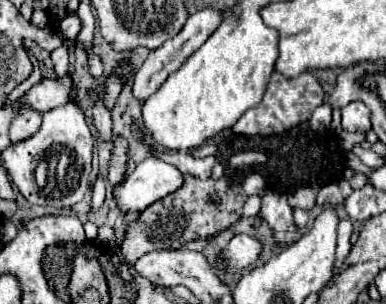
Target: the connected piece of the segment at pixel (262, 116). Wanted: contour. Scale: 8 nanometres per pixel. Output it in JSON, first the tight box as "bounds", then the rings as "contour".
{"bounds":[233,71,323,137],"contour":[[[275,71],[269,81],[263,101],[257,107],[245,111],[243,117],[233,125],[233,131],[241,133],[241,135],[261,135],[261,137],[283,133],[287,129],[295,127],[297,123],[307,121],[311,117],[311,113],[315,111],[315,107],[319,107],[321,103],[323,103],[323,89],[311,71],[305,71],[291,79],[285,77],[283,73]]]}

